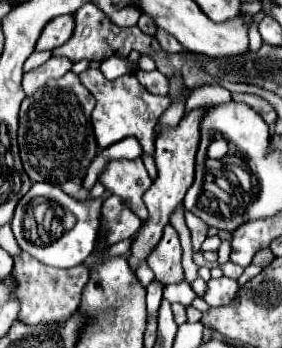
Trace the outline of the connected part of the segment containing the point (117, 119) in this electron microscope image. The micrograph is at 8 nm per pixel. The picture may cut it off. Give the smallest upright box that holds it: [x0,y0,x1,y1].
[80,68,170,154]

